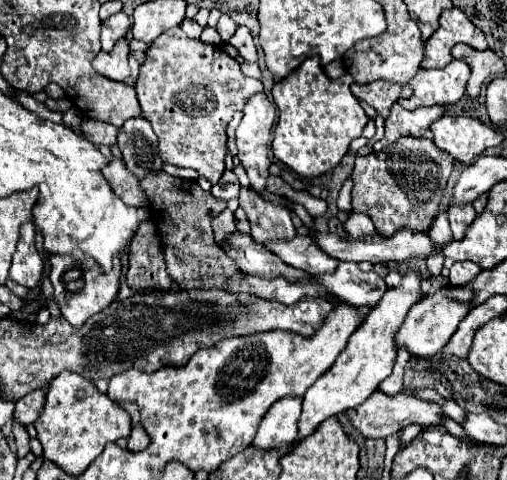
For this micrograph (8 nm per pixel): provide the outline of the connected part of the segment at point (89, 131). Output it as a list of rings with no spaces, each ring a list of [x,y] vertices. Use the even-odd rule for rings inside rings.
[[[84,119],[82,121],[82,135],[92,141],[94,145],[106,145],[106,147],[112,147],[116,145],[116,135],[118,135],[118,129],[108,125],[108,123],[100,123],[100,121],[94,121],[94,119]]]

